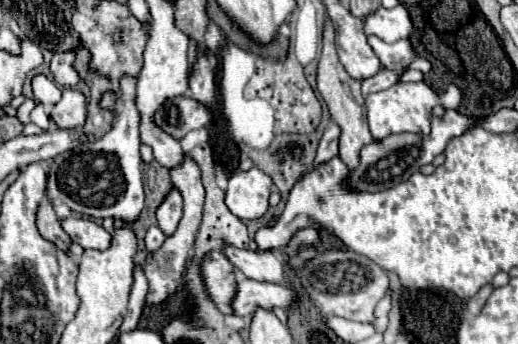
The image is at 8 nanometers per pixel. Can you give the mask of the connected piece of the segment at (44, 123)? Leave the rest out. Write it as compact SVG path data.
M43 104L35 106L35 110L31 112L31 122L35 122L43 130L49 128L49 114L47 114L47 108Z

